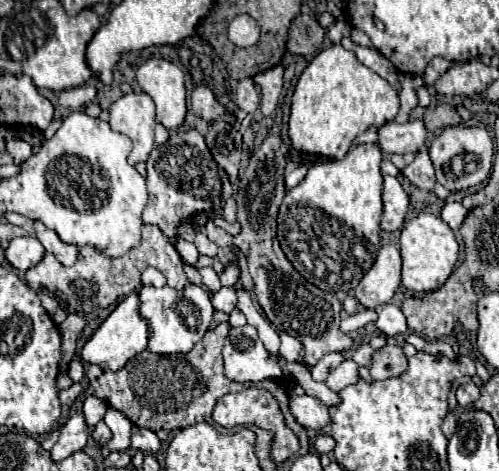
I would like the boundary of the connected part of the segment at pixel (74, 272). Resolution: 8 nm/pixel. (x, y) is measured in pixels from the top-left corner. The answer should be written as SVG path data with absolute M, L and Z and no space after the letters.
M144 225L140 245L132 247L132 251L124 253L122 257L104 257L98 255L92 247L80 247L78 261L72 267L66 267L58 263L52 253L46 253L38 265L26 271L26 281L34 291L40 291L44 287L62 301L66 301L70 311L88 313L94 309L106 309L128 293L138 291L140 275L146 267L160 269L168 277L168 285L174 289L178 289L178 283L184 285L184 265L176 251L176 245L156 225Z

